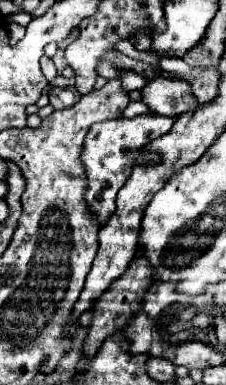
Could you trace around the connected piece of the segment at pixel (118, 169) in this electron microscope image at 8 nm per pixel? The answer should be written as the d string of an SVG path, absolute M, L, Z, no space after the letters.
M140 115L134 119L112 119L112 121L102 121L90 127L86 139L84 139L84 151L80 155L84 169L86 169L86 179L88 187L84 193L86 205L90 207L90 213L98 219L100 227L110 219L112 211L116 209L116 193L124 187L128 181L132 167L142 165L142 163L158 163L162 157L158 153L146 151L146 145L150 141L166 135L172 125L174 117L164 117L164 115Z

